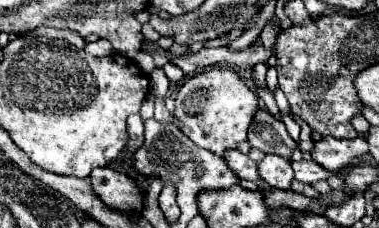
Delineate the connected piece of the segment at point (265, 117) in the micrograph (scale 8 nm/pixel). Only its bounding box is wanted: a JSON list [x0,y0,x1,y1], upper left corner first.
[248,107,294,157]

